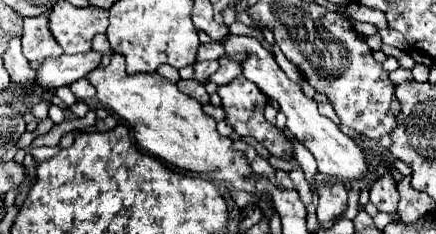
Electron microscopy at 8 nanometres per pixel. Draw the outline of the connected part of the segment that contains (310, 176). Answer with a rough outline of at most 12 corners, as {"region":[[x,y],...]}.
{"region":[[290,139],[294,159],[304,171],[312,192],[318,192],[314,180],[318,172],[313,155],[303,146]]}

